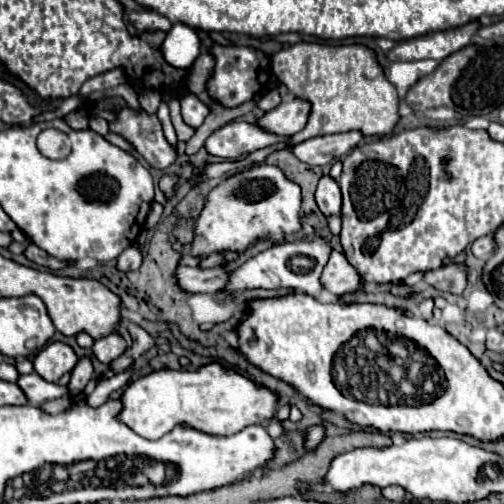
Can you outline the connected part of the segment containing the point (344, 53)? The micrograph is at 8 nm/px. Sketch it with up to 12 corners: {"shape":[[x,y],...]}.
{"shape":[[298,42],[272,72],[312,104],[300,144],[388,138],[400,96],[366,46]]}

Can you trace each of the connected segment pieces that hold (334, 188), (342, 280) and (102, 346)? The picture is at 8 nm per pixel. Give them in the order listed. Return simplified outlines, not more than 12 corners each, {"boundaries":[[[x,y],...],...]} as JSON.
{"boundaries":[[[334,178],[318,180],[316,204],[324,216],[340,214],[342,196]],[[338,248],[320,284],[336,296],[358,290],[358,272]],[[116,332],[96,340],[94,356],[102,364],[114,362],[126,350]]]}

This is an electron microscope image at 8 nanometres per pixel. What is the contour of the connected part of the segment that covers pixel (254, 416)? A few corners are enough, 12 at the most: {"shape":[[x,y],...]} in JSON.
{"shape":[[220,364],[126,388],[122,422],[148,440],[182,422],[230,436],[270,422],[276,396]]}

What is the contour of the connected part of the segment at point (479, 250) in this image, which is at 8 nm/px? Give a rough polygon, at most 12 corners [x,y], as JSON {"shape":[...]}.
{"shape":[[492,236],[478,238],[472,244],[472,254],[486,260],[494,252]]}

